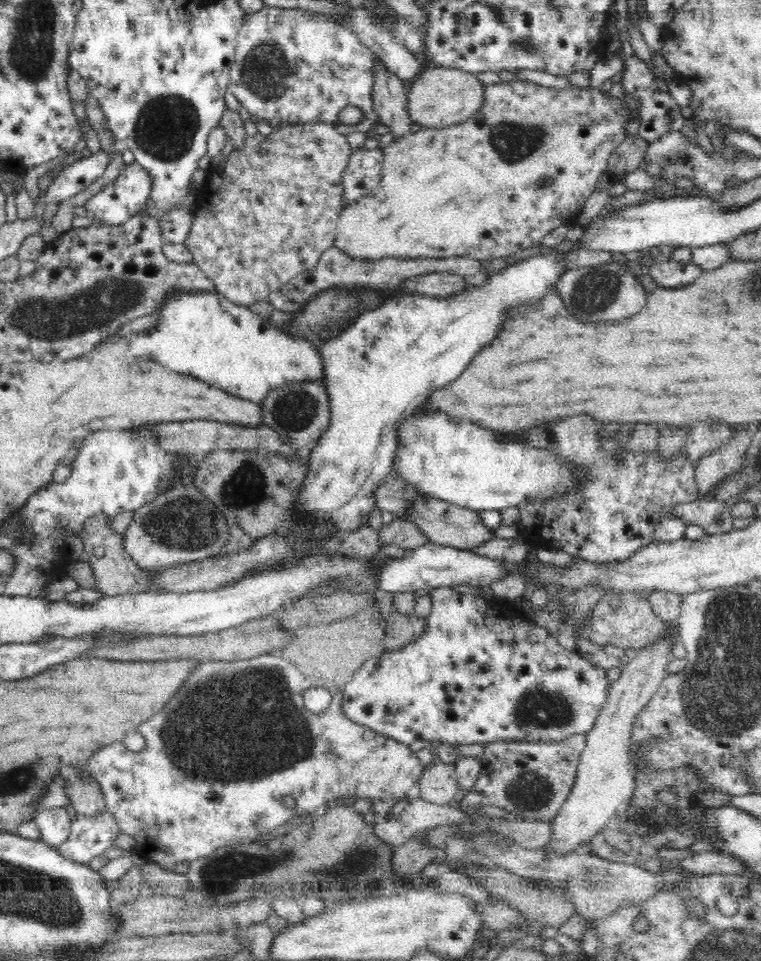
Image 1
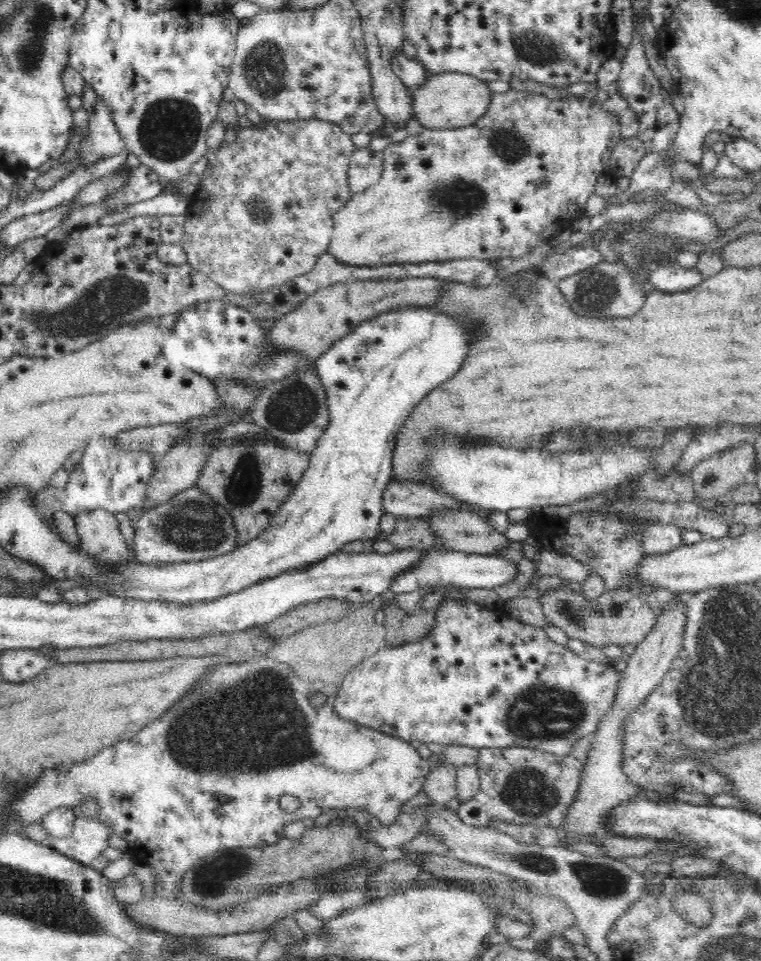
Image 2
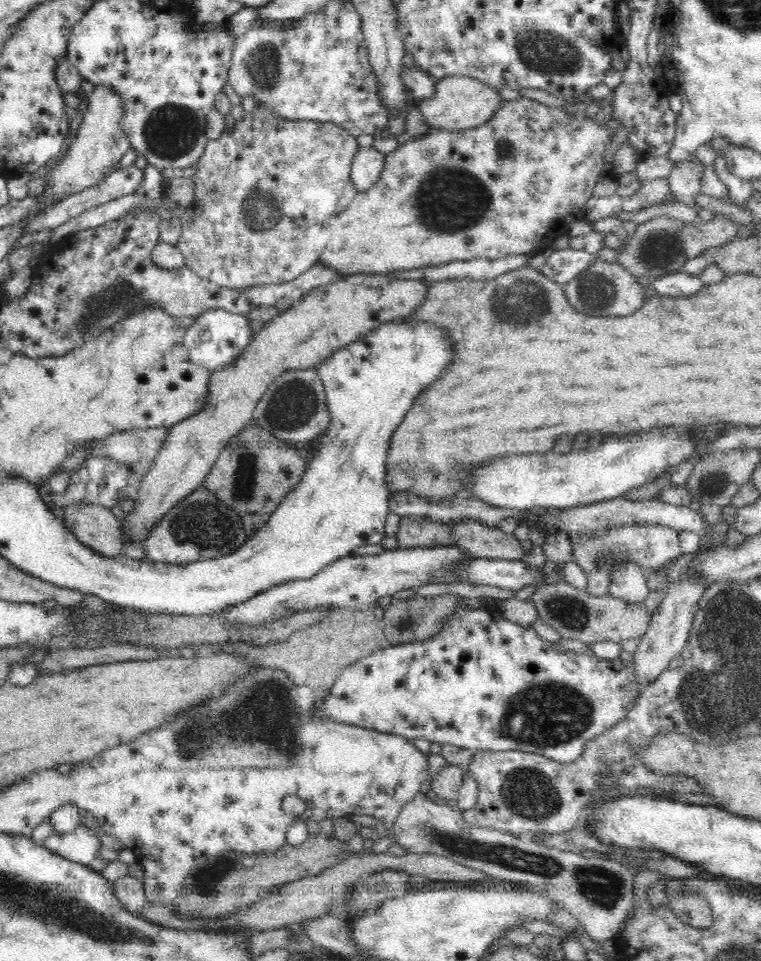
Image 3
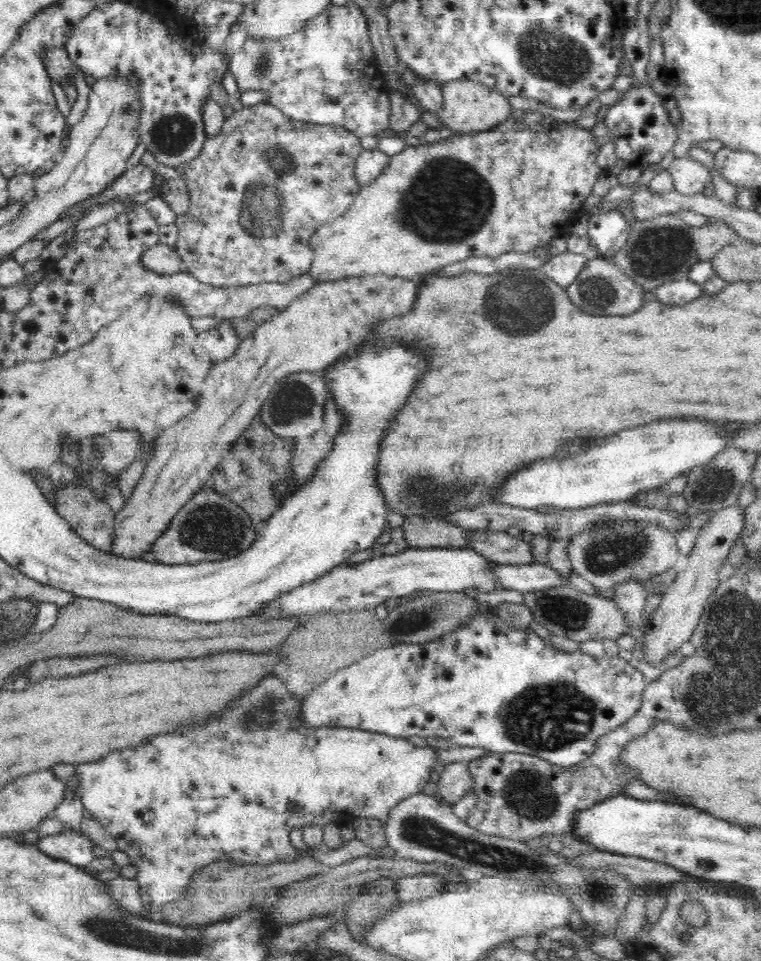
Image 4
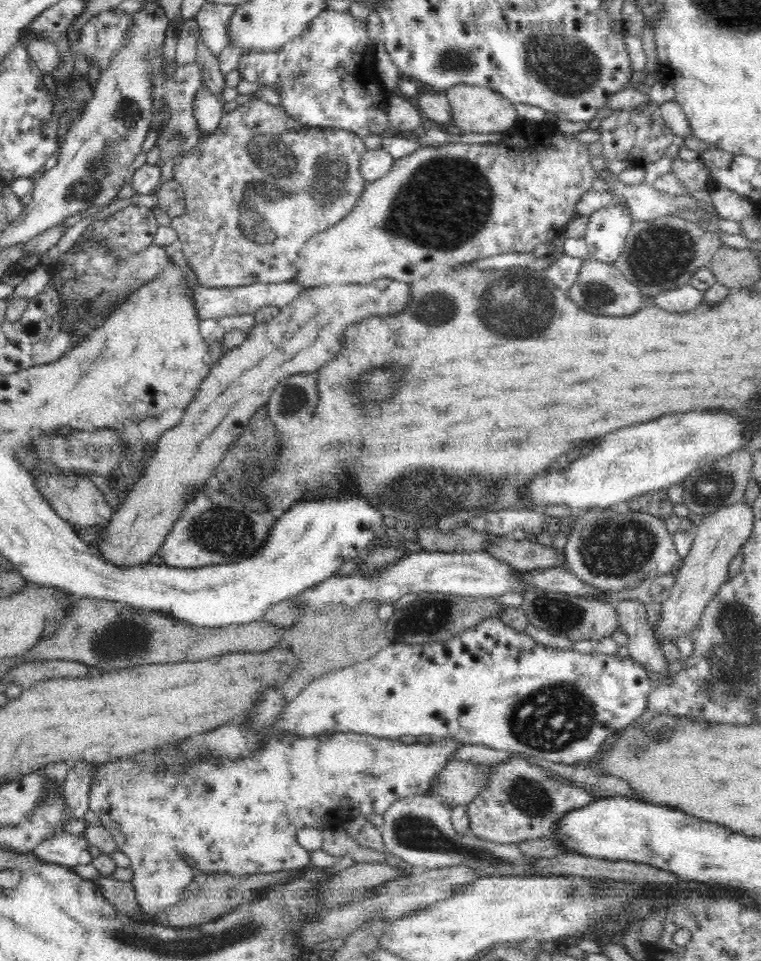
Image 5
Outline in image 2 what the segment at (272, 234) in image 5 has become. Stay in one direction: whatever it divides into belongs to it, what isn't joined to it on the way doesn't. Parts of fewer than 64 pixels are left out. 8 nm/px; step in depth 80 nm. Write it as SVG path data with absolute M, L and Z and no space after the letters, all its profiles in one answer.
M266 121L264 127L258 129L252 125L250 128L241 128L236 141L232 144L224 142L221 148L216 151L209 150L206 154L208 165L202 174L203 180L197 192L190 198L190 203L185 212L184 236L181 246L188 257L188 264L197 271L204 273L210 280L220 285L230 294L262 294L264 290L270 290L272 286L280 286L299 277L301 274L310 272L315 267L317 258L328 251L329 244L333 238L332 214L342 210L346 203L352 198L352 192L348 189L348 168L351 155L356 147L352 143L350 135L345 134L340 126L329 121Z

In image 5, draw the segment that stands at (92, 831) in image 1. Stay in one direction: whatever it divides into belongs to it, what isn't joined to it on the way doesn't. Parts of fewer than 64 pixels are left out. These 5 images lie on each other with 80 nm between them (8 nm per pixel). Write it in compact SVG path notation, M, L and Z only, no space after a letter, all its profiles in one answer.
M60 832L39 842L32 853L43 862L75 867L92 863L93 859L88 851L89 845L82 835Z

